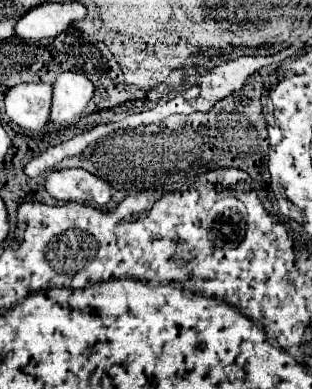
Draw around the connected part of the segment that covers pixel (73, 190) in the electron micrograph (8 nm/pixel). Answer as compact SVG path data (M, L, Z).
M59 169L51 171L45 187L51 197L59 201L77 201L95 207L103 207L111 201L111 187L103 179L91 175L85 169Z

